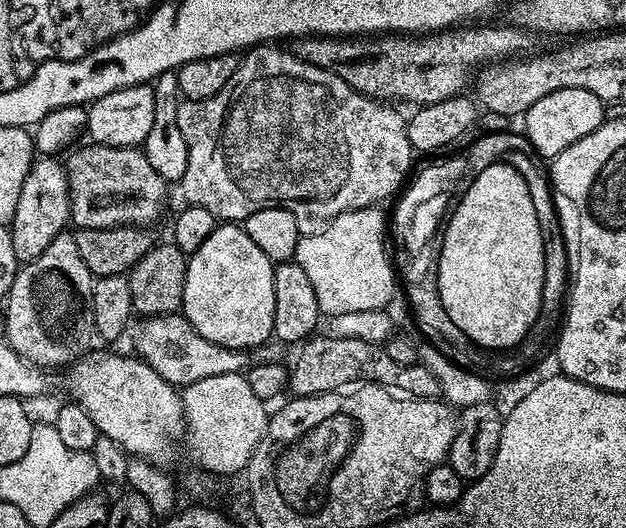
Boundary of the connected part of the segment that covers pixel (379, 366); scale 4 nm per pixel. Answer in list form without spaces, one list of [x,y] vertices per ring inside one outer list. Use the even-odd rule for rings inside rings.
[[[313,336],[307,339],[299,350],[296,367],[291,367],[287,385],[287,389],[293,390],[291,393],[297,398],[308,398],[311,394],[330,394],[356,383],[386,386],[410,398],[440,398],[442,394],[440,381],[436,379],[434,372],[430,372],[430,368],[419,364],[398,364],[390,360],[383,345],[366,344],[366,340],[338,340],[327,336]]]

